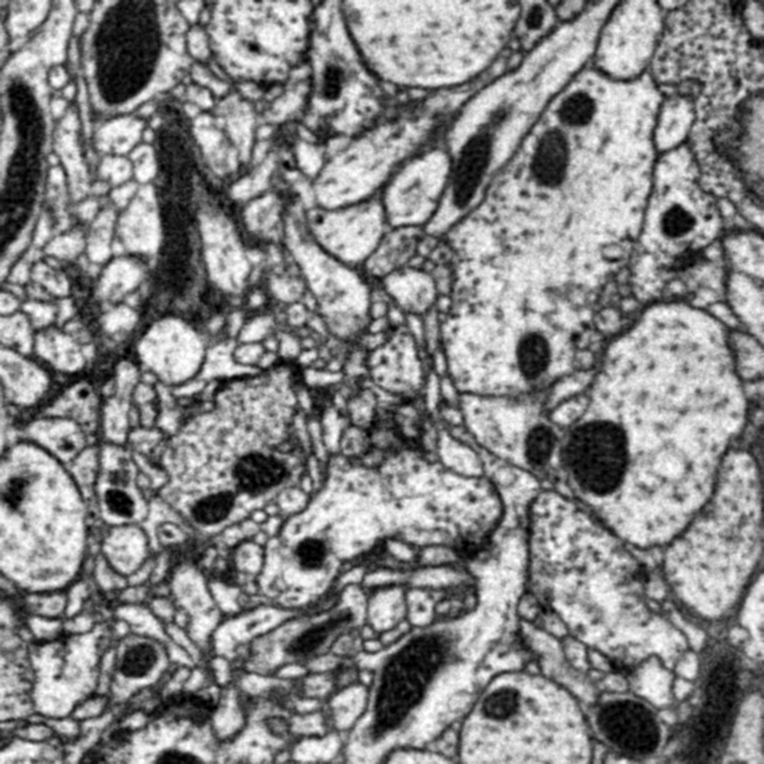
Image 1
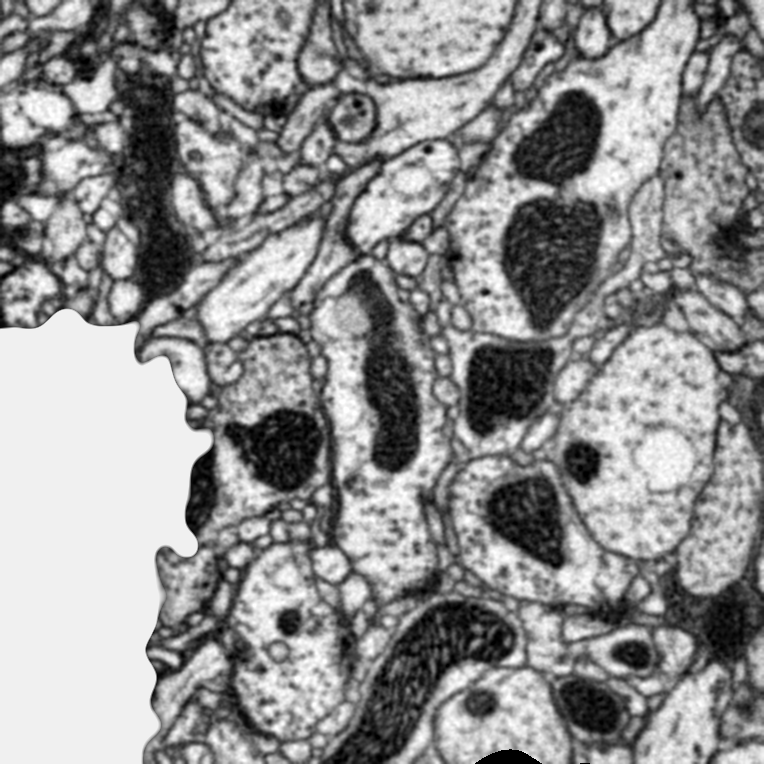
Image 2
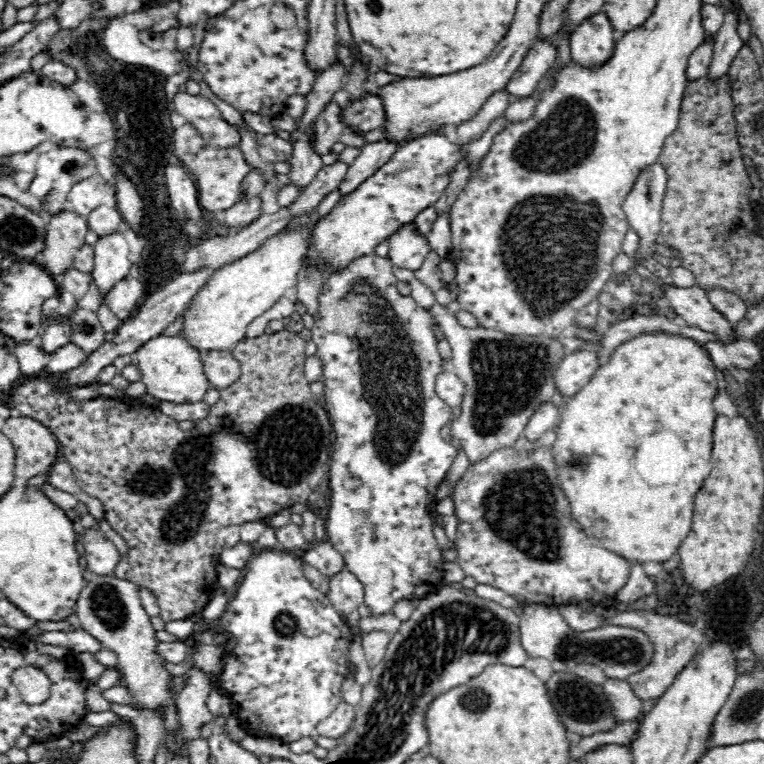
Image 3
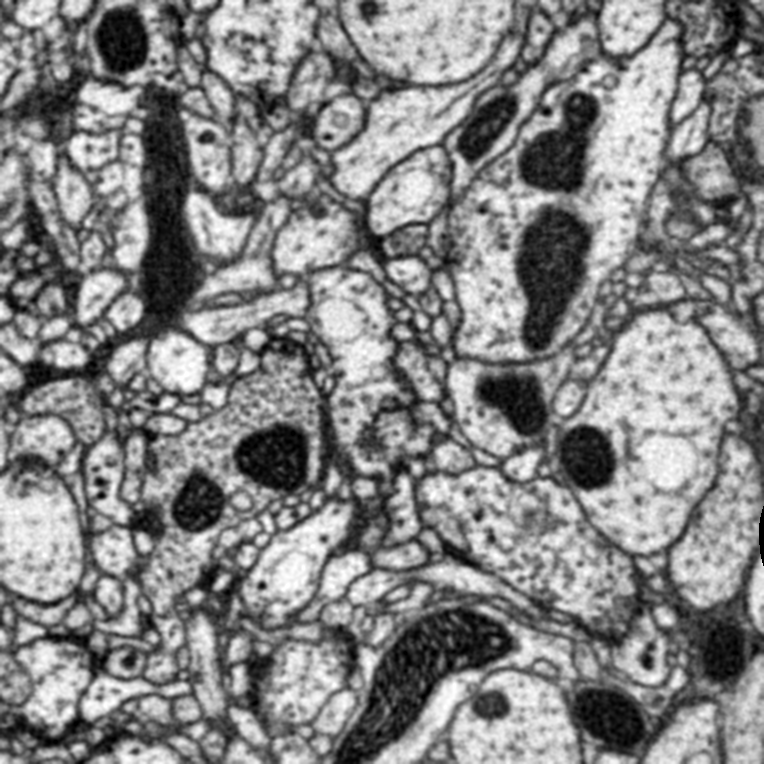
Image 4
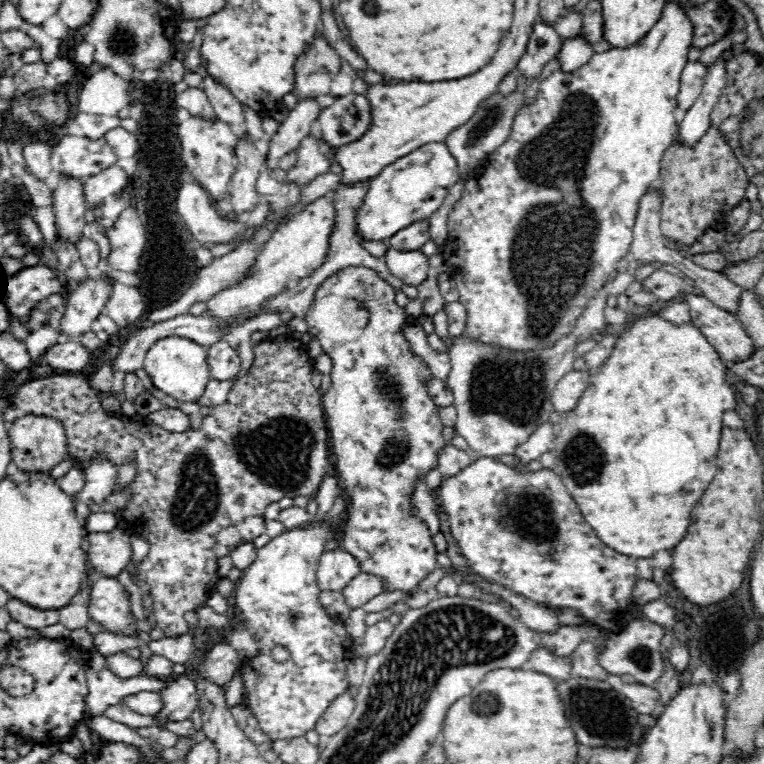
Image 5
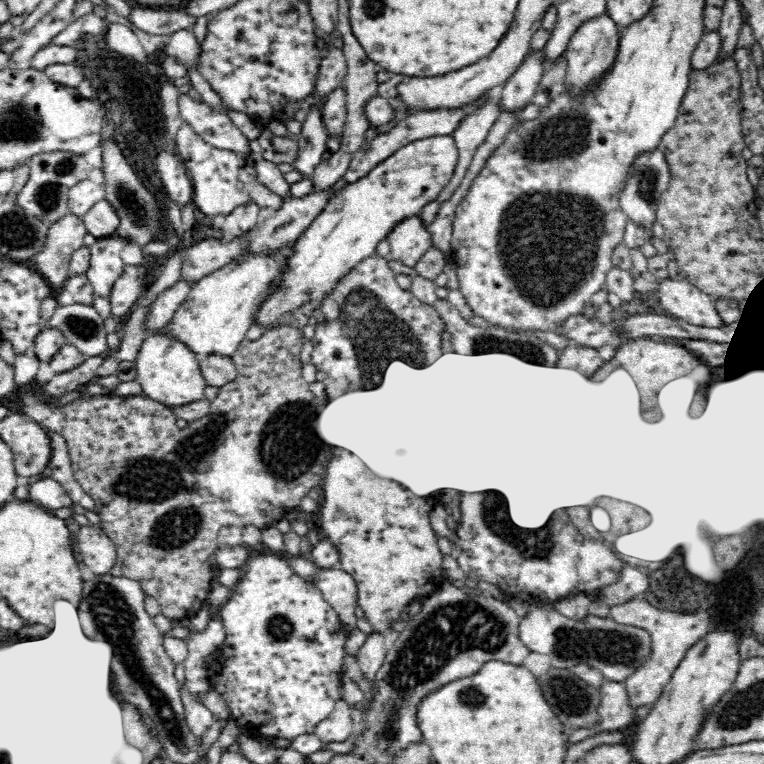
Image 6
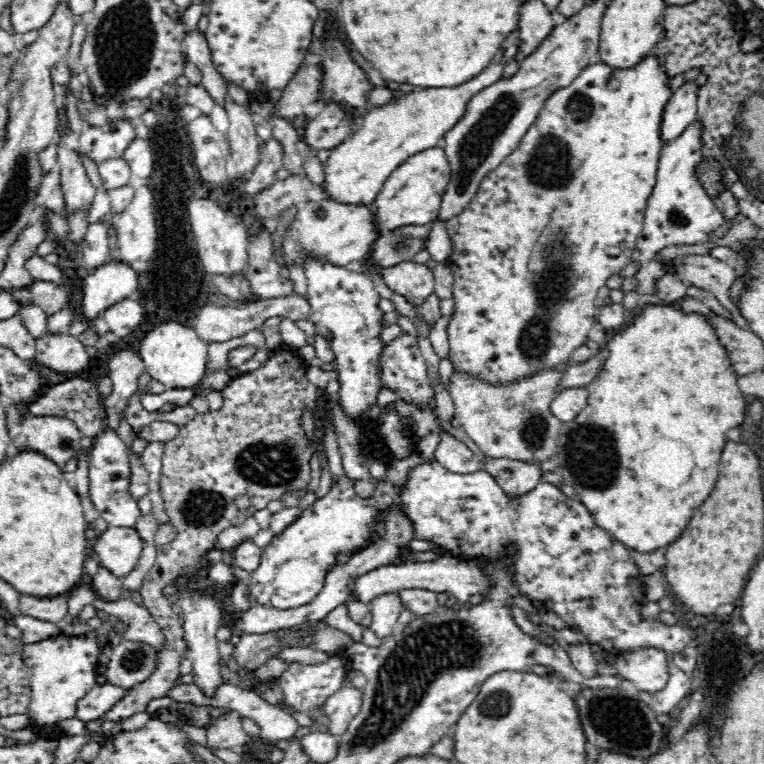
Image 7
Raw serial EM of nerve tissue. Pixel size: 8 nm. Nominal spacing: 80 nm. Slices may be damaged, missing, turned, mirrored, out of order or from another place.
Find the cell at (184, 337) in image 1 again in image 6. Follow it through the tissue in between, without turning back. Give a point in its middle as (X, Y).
(170, 373)

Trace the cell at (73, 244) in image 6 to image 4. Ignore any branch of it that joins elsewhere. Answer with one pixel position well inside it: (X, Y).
(75, 195)

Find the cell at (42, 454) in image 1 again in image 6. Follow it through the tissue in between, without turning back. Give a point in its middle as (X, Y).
(28, 553)

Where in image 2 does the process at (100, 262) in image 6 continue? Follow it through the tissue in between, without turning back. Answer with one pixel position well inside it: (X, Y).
(120, 257)

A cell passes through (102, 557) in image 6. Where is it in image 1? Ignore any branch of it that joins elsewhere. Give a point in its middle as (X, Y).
(126, 548)

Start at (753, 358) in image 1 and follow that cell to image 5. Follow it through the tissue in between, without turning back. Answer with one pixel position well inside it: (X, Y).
(724, 329)

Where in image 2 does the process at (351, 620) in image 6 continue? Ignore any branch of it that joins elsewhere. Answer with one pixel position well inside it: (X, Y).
(356, 590)

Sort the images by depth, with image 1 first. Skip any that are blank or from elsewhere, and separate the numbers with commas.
1, 7, 4, 5, 2, 3, 6

